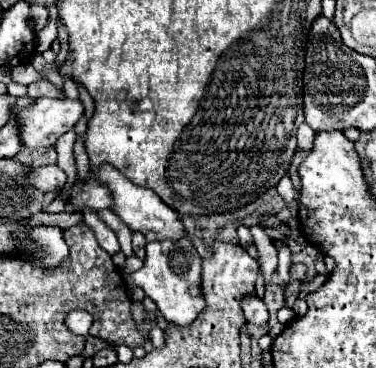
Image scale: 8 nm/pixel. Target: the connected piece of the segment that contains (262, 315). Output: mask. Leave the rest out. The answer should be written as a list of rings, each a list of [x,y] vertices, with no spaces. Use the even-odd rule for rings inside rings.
[[[258,296],[244,298],[242,308],[244,308],[244,316],[246,316],[246,320],[248,320],[250,324],[256,324],[256,326],[266,326],[266,324],[268,324],[266,304],[264,304]]]

